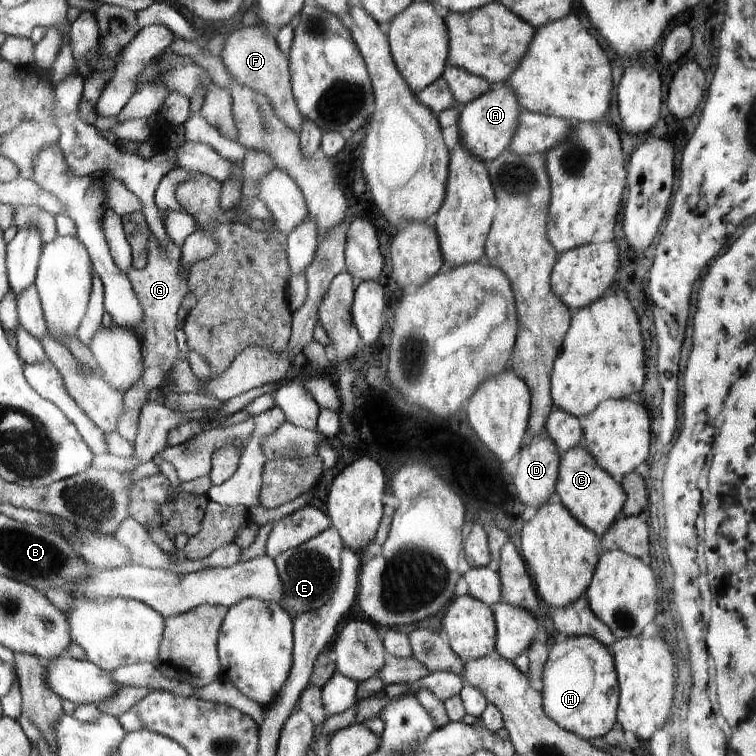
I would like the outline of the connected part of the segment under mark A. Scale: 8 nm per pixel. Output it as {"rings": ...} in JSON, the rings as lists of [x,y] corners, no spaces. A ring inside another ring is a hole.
{"rings":[[[498,84],[478,99],[461,106],[457,131],[463,147],[484,164],[489,164],[500,152],[509,148],[516,130],[520,106],[507,84]]]}

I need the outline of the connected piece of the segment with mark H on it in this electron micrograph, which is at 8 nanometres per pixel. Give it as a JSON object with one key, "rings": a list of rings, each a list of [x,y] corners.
{"rings":[[[588,636],[561,637],[550,646],[542,673],[544,712],[562,728],[580,738],[602,738],[617,724],[619,686],[613,655],[608,647]]]}

